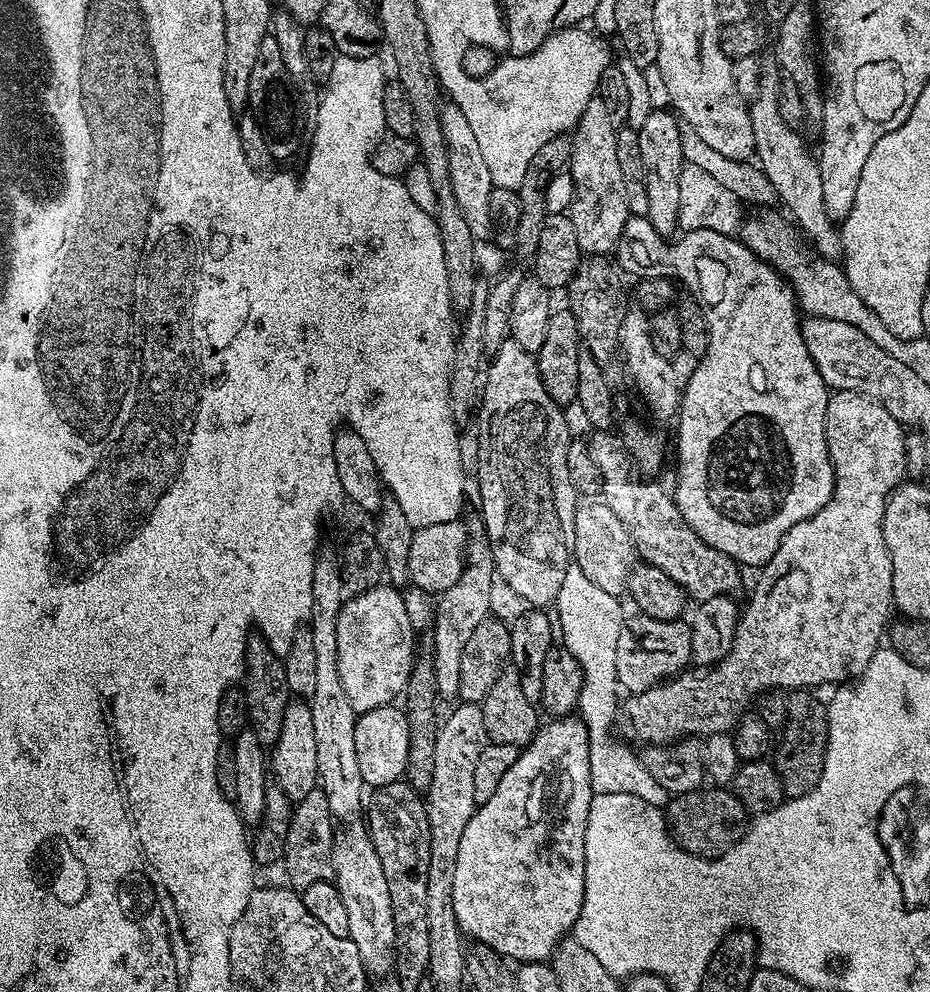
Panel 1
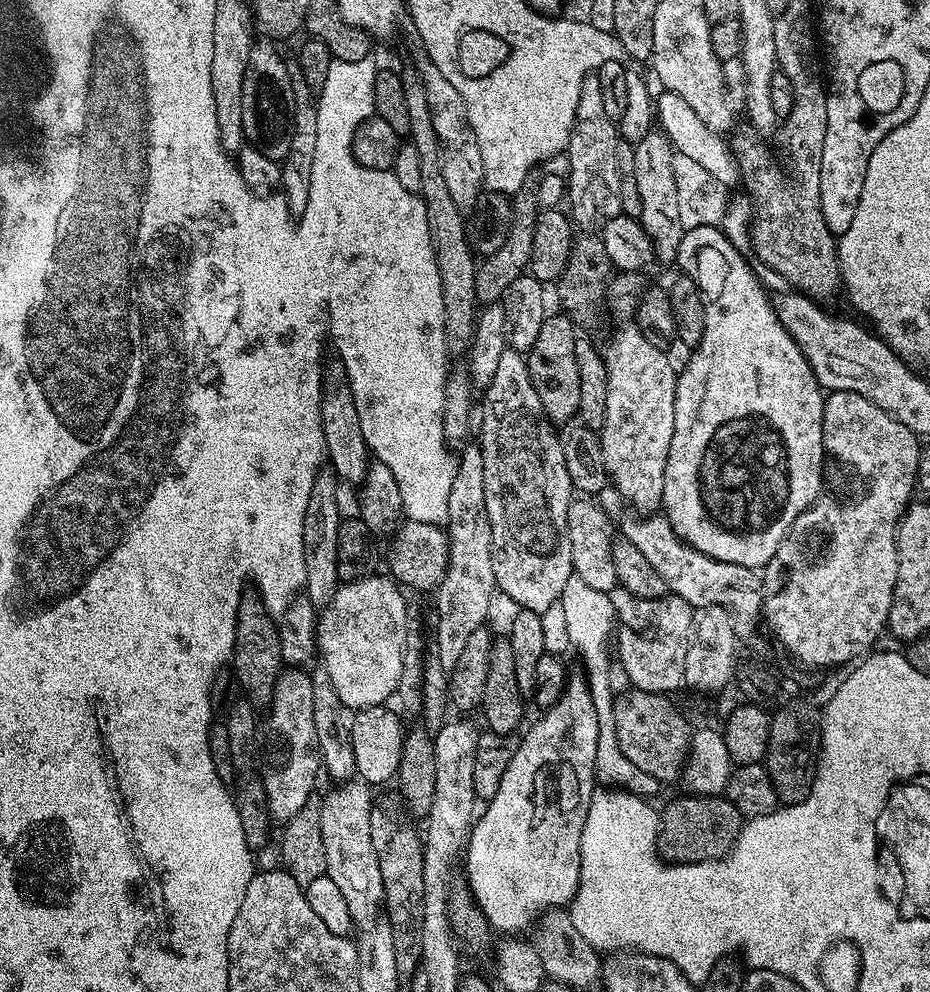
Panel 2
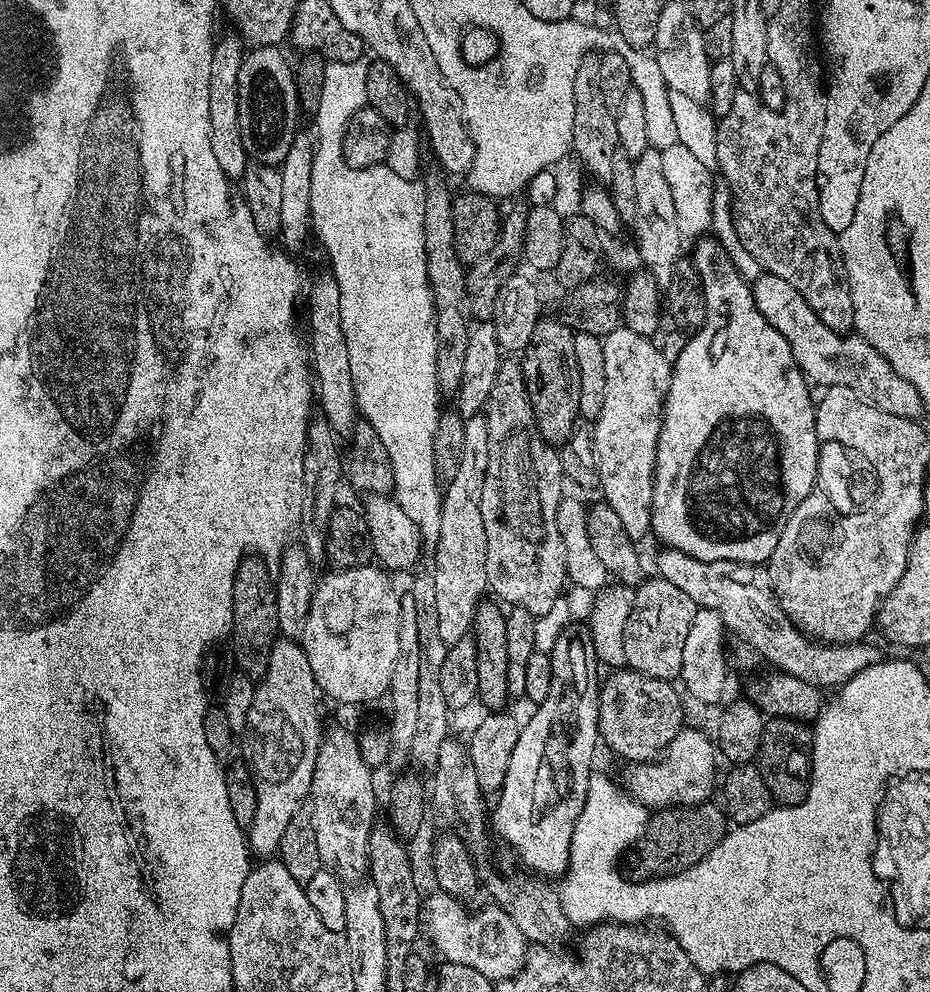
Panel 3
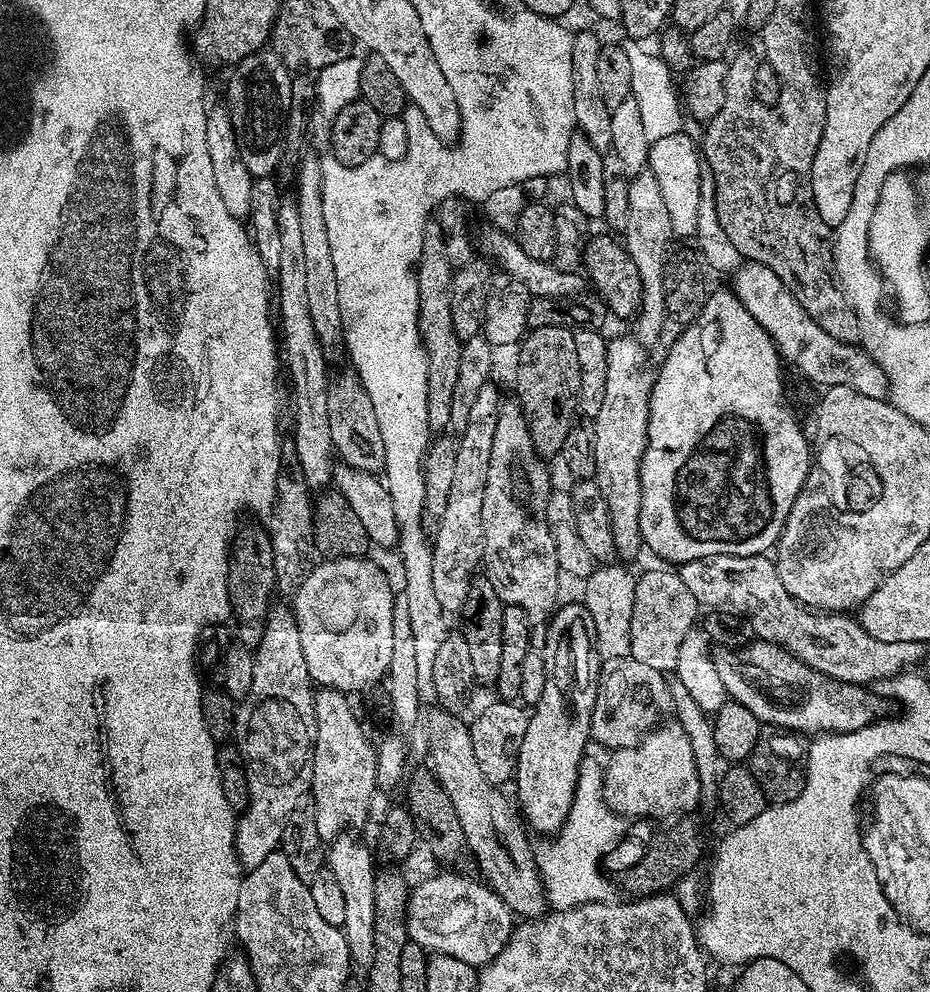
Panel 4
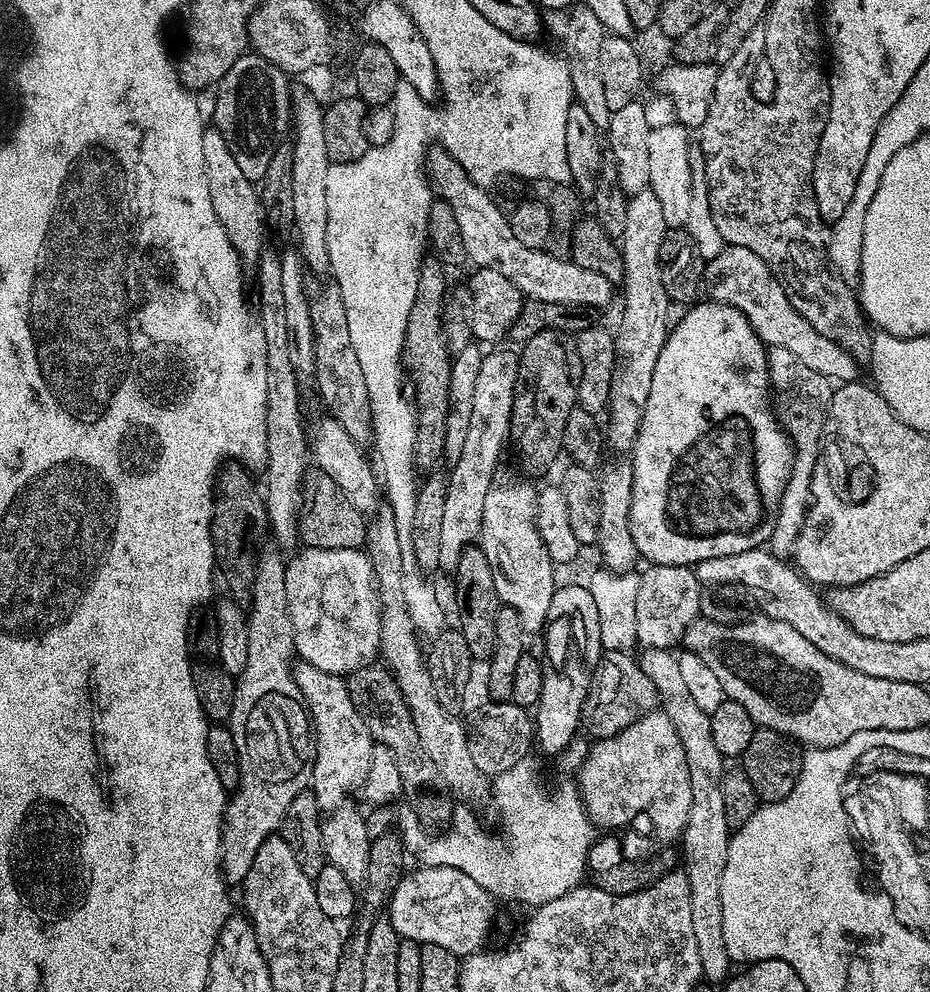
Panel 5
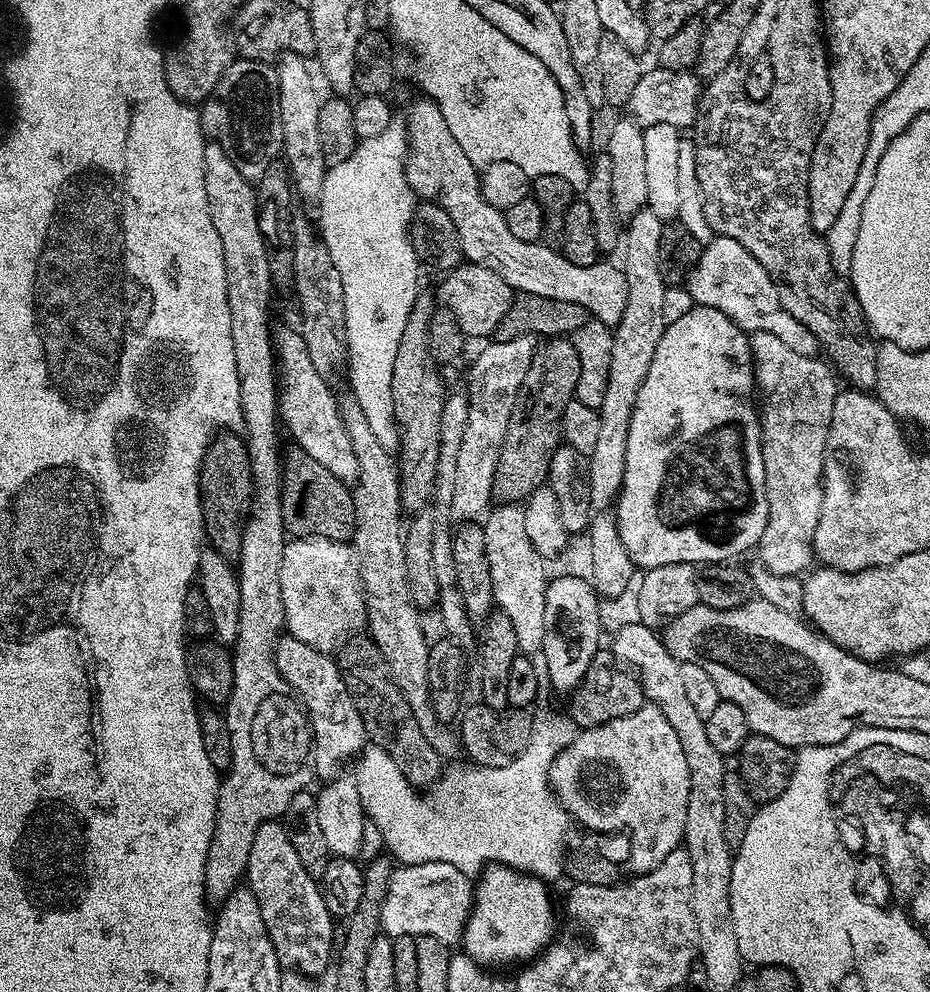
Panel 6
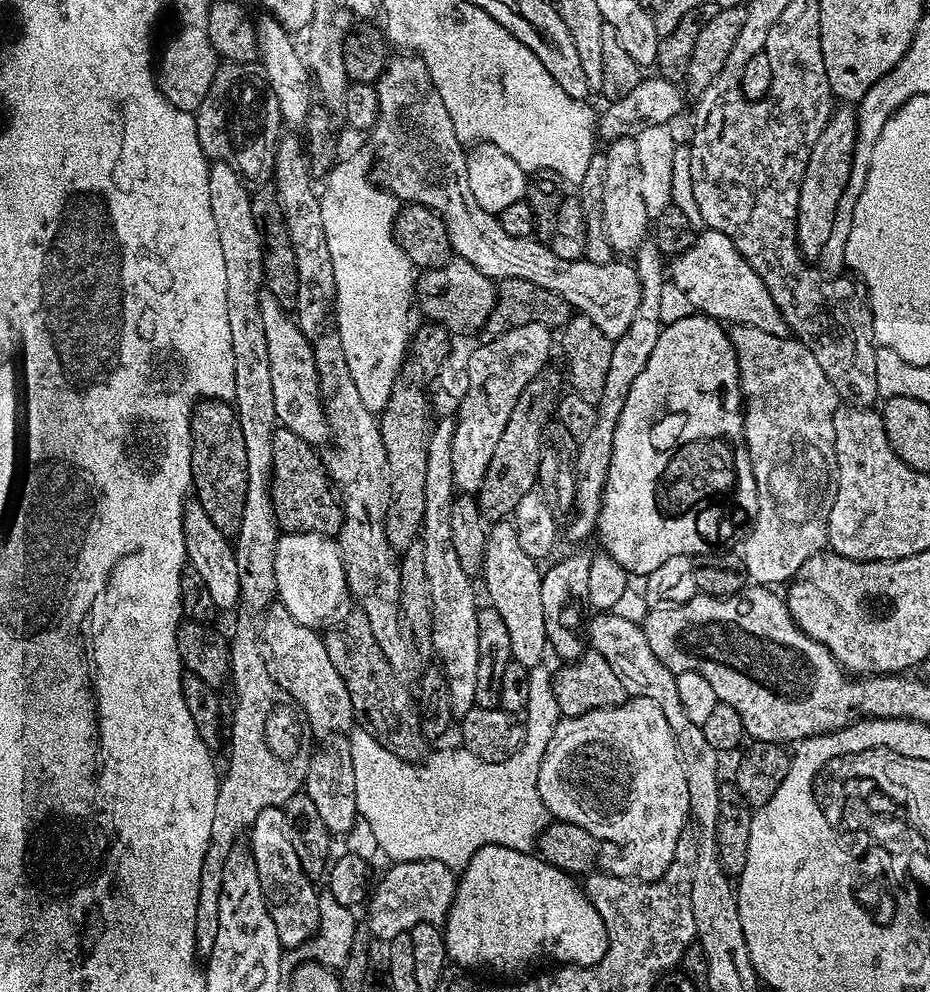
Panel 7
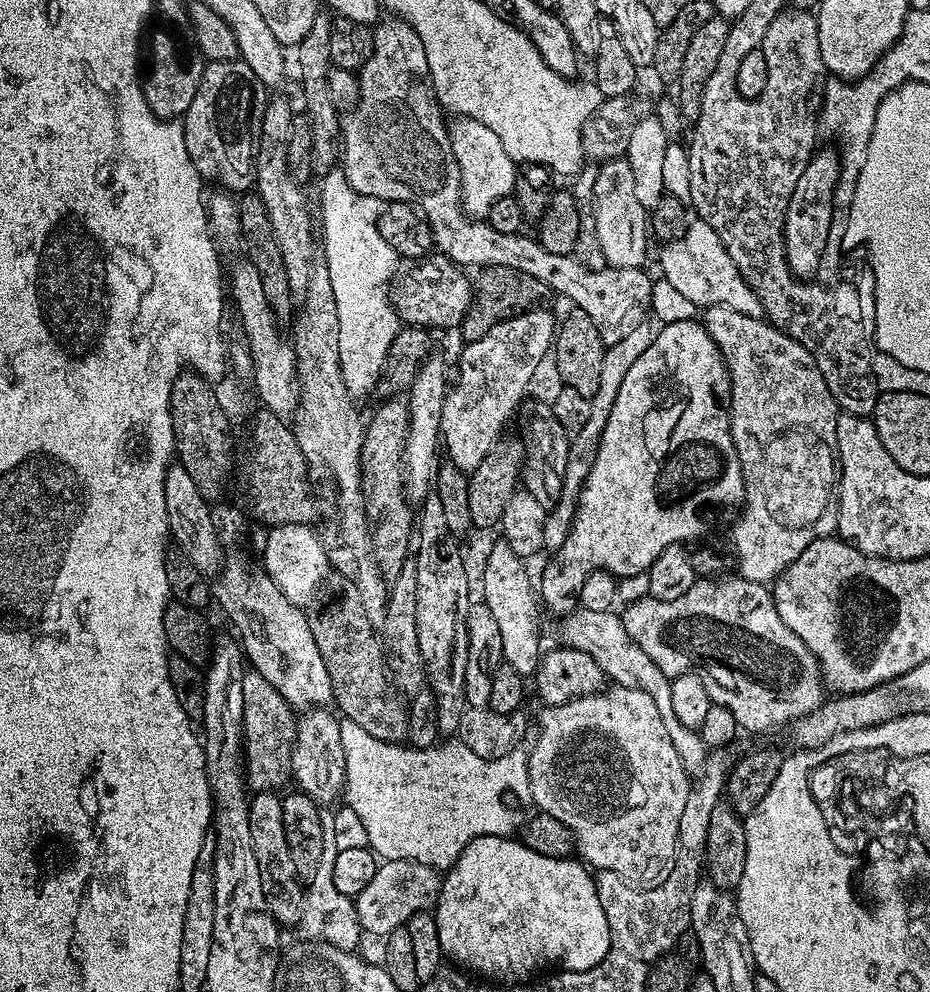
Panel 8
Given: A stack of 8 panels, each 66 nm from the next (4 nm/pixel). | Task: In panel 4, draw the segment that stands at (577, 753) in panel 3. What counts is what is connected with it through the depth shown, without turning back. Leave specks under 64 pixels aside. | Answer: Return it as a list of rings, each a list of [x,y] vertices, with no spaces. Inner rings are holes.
[[[583,602],[561,603],[553,612],[552,619],[547,621],[547,628],[548,633],[544,636],[542,651],[548,677],[546,686],[542,690],[542,698],[538,698],[528,717],[526,738],[522,738],[520,756],[516,759],[514,785],[516,784],[515,799],[524,800],[523,815],[526,817],[527,827],[537,828],[540,832],[552,832],[548,834],[556,834],[559,833],[572,809],[572,803],[576,797],[576,779],[580,777],[580,763],[586,755],[587,748],[584,747],[590,744],[592,711],[596,701],[598,657],[594,651],[594,620]]]

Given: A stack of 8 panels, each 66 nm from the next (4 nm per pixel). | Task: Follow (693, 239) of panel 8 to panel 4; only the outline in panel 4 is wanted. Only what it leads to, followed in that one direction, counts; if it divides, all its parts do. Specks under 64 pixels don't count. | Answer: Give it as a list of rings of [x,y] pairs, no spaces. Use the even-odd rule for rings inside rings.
[[[741,263],[731,280],[731,291],[735,292],[742,306],[750,310],[754,322],[758,322],[758,326],[770,334],[781,357],[785,361],[792,360],[793,366],[806,379],[824,388],[850,386],[858,394],[866,394],[866,398],[883,400],[887,397],[888,379],[882,366],[878,366],[878,362],[874,362],[874,358],[870,358],[870,354],[866,354],[863,348],[838,342],[838,338],[830,338],[830,334],[826,334],[826,330],[822,330],[822,326],[818,326],[818,322],[814,322],[806,310],[802,310],[798,298],[794,298],[786,282],[782,282],[782,278],[778,278],[770,266]]]

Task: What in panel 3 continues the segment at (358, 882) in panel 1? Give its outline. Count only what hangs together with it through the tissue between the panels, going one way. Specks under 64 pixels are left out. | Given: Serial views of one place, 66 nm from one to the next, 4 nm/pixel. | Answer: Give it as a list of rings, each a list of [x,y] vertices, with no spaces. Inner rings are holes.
[[[336,728],[325,735],[320,742],[320,753],[316,759],[316,769],[312,779],[310,793],[310,819],[314,826],[314,834],[318,838],[318,854],[321,861],[329,869],[345,868],[354,875],[363,877],[368,870],[368,843],[376,817],[376,788],[372,785],[373,769],[363,760],[359,750],[359,742],[355,735],[351,736],[344,728]]]

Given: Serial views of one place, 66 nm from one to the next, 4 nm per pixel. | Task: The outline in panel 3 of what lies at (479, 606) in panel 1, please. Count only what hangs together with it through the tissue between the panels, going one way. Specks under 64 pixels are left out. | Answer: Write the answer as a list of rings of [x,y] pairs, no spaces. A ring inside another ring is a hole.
[[[487,415],[465,419],[462,463],[458,474],[447,481],[442,492],[442,518],[438,522],[438,542],[434,545],[436,565],[430,573],[432,602],[436,609],[438,635],[447,646],[458,643],[472,631],[474,614],[489,591],[486,574],[486,522],[482,522],[482,482],[486,482],[486,462],[490,462]]]

